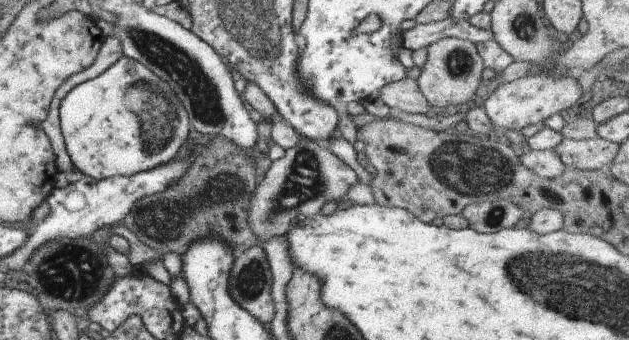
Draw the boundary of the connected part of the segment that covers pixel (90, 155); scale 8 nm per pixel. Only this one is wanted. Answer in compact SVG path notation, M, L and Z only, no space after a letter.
M124 56L95 78L81 82L71 88L59 104L60 130L71 164L83 175L89 176L90 179L100 180L107 179L108 177L129 177L130 175L148 171L158 165L165 165L167 162L172 161L174 155L179 151L180 144L187 140L187 136L190 135L188 134L190 130L184 107L176 98L172 98L168 88L168 84L162 82L155 72L149 71L148 68L142 67L139 62Z

